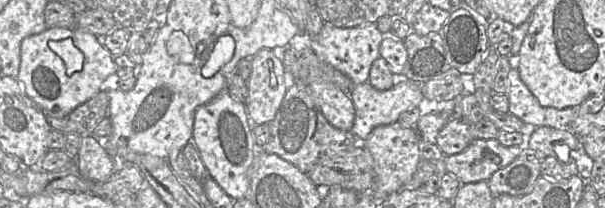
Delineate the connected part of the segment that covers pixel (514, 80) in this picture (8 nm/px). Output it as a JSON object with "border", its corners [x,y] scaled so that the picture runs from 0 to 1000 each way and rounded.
{"border":[[[851,303],[840,356],[840,534],[863,577],[874,620],[906,606],[940,620],[952,572],[959,510],[922,524],[896,510],[860,375]]]}

